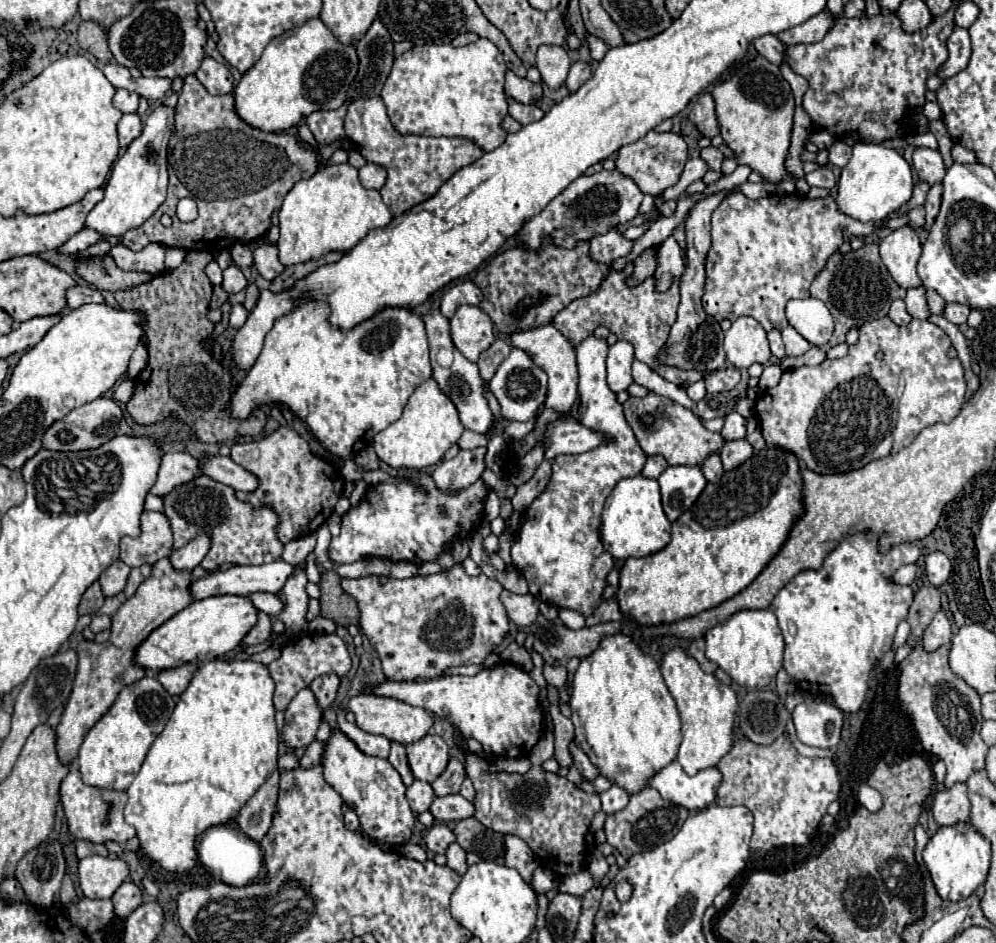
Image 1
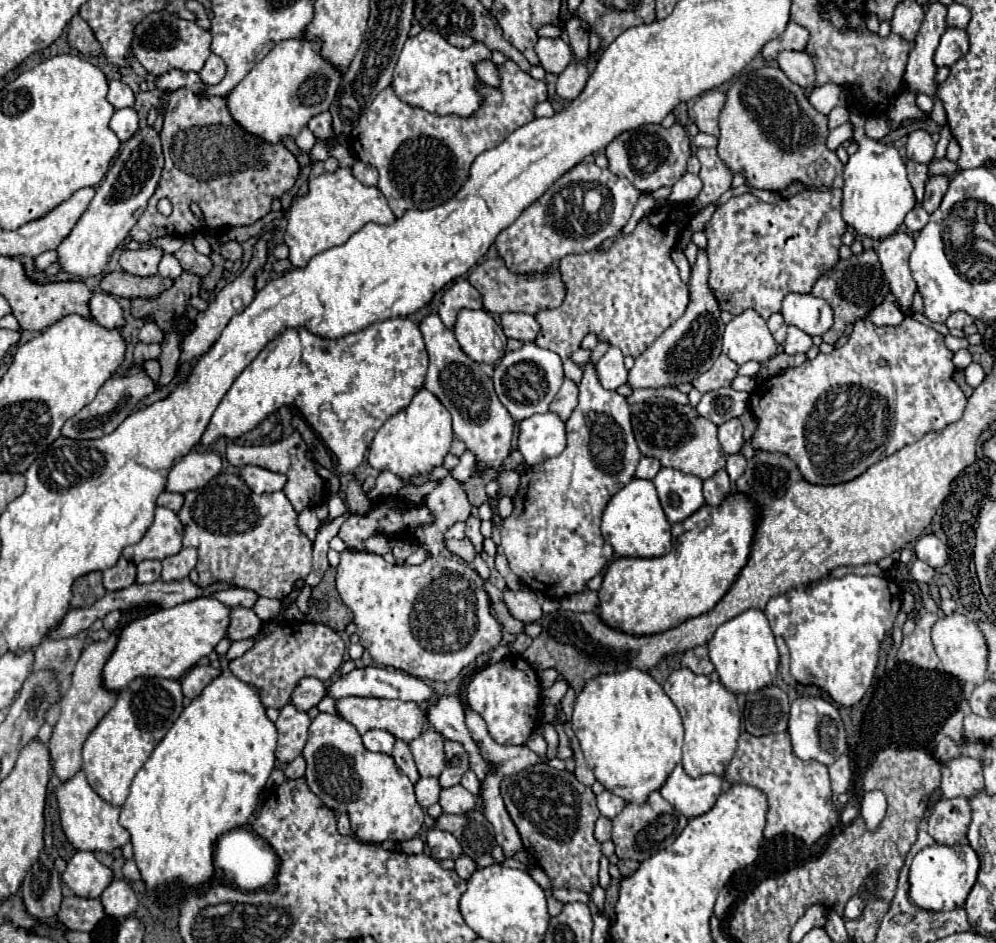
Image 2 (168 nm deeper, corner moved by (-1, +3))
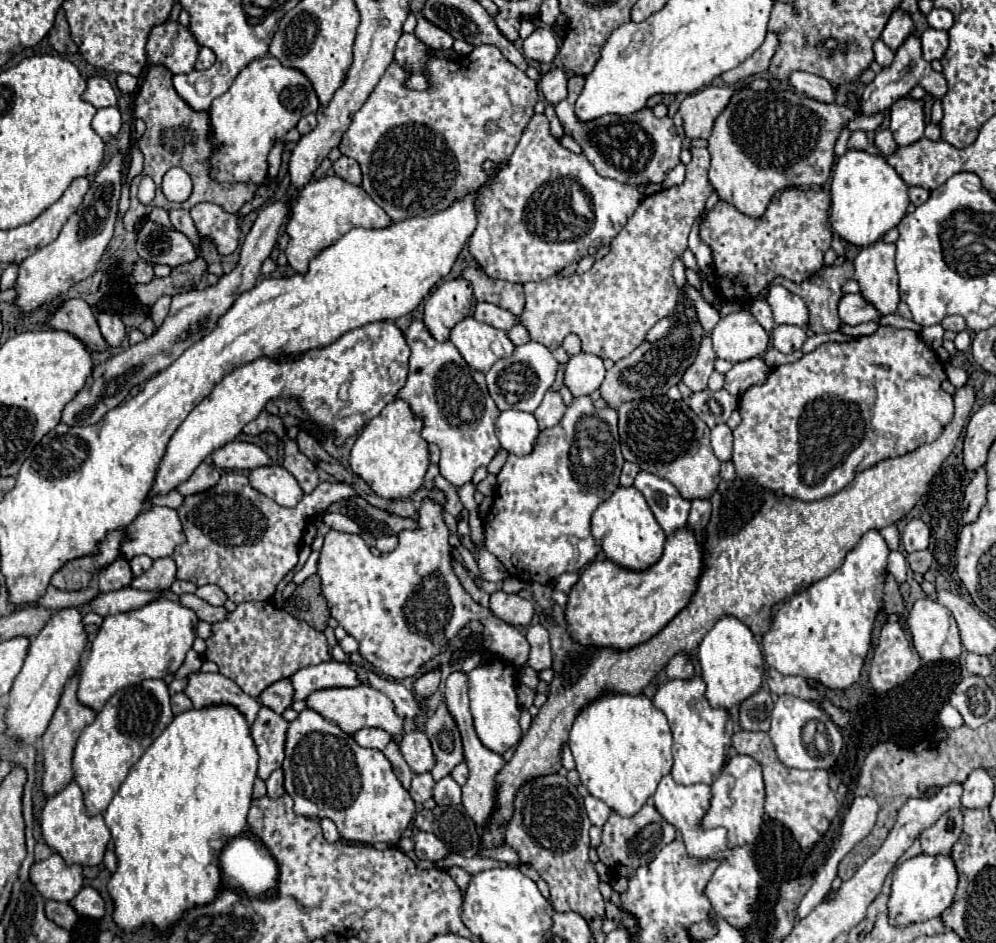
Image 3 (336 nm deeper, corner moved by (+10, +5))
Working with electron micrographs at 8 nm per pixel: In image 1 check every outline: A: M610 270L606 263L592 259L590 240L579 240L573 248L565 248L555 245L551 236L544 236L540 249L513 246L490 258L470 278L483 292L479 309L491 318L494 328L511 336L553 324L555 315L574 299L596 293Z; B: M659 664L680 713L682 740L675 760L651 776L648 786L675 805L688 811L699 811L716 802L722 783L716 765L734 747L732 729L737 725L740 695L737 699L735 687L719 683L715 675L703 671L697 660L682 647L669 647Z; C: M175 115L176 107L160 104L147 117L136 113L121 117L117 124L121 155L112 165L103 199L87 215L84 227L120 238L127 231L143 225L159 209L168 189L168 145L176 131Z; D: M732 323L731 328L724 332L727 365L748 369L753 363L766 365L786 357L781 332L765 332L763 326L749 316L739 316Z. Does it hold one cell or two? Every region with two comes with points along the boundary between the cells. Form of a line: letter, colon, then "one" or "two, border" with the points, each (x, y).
A: one
B: two, border (676, 757), (680, 766), (690, 775), (703, 768), (715, 766)
C: two, border (143, 117), (141, 122), (142, 131), (121, 151)
D: two, border (767, 332), (769, 350), (773, 359)

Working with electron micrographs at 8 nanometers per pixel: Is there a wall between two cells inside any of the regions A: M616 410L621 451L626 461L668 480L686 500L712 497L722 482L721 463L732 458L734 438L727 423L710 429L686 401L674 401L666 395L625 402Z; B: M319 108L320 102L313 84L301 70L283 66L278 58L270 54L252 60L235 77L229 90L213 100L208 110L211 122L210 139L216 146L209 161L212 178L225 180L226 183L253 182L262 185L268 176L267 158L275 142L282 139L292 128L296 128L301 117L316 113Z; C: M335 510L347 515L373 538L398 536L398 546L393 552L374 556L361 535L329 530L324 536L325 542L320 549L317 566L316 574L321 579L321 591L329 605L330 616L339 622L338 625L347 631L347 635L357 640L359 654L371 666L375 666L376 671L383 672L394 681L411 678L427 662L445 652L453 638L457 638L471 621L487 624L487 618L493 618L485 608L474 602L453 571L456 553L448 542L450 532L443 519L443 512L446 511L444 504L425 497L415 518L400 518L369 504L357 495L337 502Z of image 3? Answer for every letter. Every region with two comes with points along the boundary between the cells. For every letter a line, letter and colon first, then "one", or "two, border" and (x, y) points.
A: two, border (710, 429), (710, 446), (714, 455), (721, 462)
B: one
C: two, border (415, 518), (416, 525), (414, 528), (403, 529), (397, 535)

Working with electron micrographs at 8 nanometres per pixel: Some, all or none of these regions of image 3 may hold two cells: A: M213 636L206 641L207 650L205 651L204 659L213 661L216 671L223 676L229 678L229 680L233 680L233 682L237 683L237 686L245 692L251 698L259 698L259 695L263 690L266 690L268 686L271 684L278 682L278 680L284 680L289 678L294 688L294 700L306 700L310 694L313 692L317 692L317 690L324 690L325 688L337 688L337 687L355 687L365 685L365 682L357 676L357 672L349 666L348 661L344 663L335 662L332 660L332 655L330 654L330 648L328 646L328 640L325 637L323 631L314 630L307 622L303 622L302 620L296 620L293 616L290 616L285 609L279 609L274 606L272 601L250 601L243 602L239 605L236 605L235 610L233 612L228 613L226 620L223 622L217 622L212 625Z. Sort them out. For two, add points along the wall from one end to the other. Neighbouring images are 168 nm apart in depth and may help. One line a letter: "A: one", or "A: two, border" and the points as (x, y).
A: two, border (331, 660), (301, 667), (290, 679)

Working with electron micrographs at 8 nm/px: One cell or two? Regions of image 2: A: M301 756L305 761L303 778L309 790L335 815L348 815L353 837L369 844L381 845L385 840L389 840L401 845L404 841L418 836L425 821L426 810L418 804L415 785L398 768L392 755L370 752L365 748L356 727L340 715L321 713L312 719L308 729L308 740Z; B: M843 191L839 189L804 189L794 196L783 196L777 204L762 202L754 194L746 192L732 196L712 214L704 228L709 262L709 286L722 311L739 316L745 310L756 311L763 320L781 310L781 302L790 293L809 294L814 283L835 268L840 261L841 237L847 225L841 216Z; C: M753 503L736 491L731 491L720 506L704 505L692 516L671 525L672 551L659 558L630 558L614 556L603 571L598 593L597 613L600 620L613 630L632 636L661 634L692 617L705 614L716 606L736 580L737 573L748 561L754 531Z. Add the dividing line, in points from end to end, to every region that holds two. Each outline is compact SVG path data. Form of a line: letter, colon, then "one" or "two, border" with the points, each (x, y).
A: one
B: one
C: one

